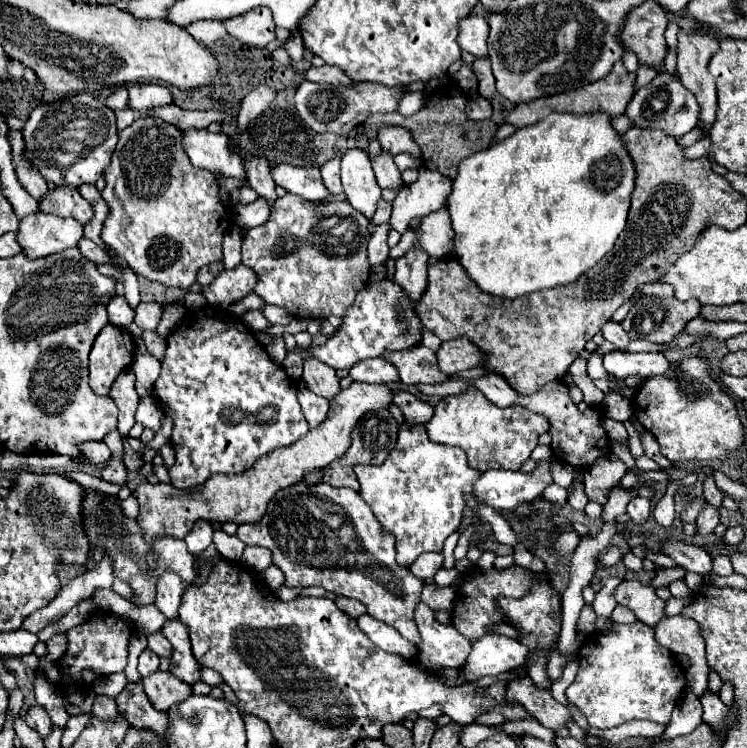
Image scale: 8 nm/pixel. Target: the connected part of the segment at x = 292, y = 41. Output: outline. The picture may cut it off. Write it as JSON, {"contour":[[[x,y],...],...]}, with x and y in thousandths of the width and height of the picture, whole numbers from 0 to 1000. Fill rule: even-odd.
{"contour":[[[391,43],[388,51],[380,56],[380,67],[386,70],[386,75],[394,80],[394,83],[402,83],[404,75],[407,75],[407,59],[404,59],[404,48],[402,43]]]}

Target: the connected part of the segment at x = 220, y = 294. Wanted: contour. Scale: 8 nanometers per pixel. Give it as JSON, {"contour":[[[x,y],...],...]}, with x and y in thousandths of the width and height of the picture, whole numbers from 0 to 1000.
{"contour":[[[321,353],[313,361],[297,361],[281,382],[270,385],[270,390],[281,409],[303,414],[303,409],[340,390],[343,380],[345,380],[345,366],[332,356]]]}

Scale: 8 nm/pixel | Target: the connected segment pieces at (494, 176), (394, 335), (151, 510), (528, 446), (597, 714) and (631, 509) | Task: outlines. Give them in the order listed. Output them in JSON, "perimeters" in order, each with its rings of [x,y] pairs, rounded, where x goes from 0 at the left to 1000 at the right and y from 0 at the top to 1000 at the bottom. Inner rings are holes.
{"perimeters":[[[[736,150],[731,160],[691,174],[677,187],[637,203],[613,222],[608,254],[597,273],[610,310],[610,342],[627,369],[661,396],[693,398],[728,385],[766,380],[822,329],[838,302],[849,249],[849,214],[838,201],[838,190],[822,174],[814,150]],[[798,230],[806,233],[811,251],[798,246]]],[[[509,374],[479,390],[469,417],[463,417],[463,422],[458,425],[458,436],[447,444],[447,449],[442,449],[428,463],[415,463],[415,465],[394,463],[394,471],[402,476],[418,476],[423,481],[431,481],[434,487],[452,495],[452,492],[471,492],[477,484],[487,479],[509,476],[514,468],[541,468],[557,463],[562,455],[565,455],[565,433],[560,422],[549,414],[549,406],[541,398],[538,388],[527,382],[525,374]],[[533,412],[541,414],[544,422],[541,430],[530,428]]],[[[471,511],[466,519],[455,521],[447,535],[442,535],[439,559],[426,572],[415,575],[396,594],[369,599],[367,604],[361,604],[361,610],[351,610],[351,615],[345,615],[345,620],[340,620],[340,626],[335,626],[335,631],[327,631],[324,636],[281,636],[281,642],[276,642],[270,652],[257,652],[254,658],[241,658],[228,647],[187,647],[179,655],[179,663],[187,671],[185,701],[193,706],[195,722],[206,722],[209,717],[220,714],[233,719],[249,719],[265,693],[295,701],[345,698],[353,690],[361,666],[372,655],[402,644],[410,631],[436,626],[444,615],[458,610],[469,596],[469,578],[474,575],[479,561],[493,551],[519,545],[525,540],[525,529],[527,524],[522,513]]],[[[629,516],[616,527],[594,529],[584,540],[581,559],[570,567],[570,578],[578,591],[618,599],[629,623],[643,631],[656,626],[696,628],[696,623],[710,612],[710,604],[720,596],[720,583],[734,578],[734,561],[731,556],[715,553],[699,543],[667,545],[637,516]]],[[[859,832],[822,834],[814,845],[793,848],[776,866],[774,888],[774,901],[758,920],[758,933],[801,976],[825,973],[841,963],[894,968],[918,918],[916,893],[894,866],[878,861],[876,842]]],[[[857,663],[846,666],[846,668],[841,671],[841,682],[838,682],[838,684],[843,687],[843,693],[846,693],[851,701],[859,701],[859,698],[865,698],[865,693],[867,693],[867,687],[870,687],[870,668],[867,668],[867,666],[857,666]]]]}

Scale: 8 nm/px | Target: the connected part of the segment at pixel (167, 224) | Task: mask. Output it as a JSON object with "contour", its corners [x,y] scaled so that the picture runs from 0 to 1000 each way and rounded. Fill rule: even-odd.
{"contour":[[[203,155],[182,158],[177,168],[161,176],[158,195],[139,238],[142,251],[137,257],[137,265],[147,275],[147,289],[139,299],[137,321],[155,342],[171,350],[179,366],[249,388],[262,377],[262,366],[270,356],[300,348],[297,321],[311,302],[308,294],[313,294],[313,281],[308,283],[308,275],[295,267],[289,233],[281,227],[260,225],[254,219],[254,211],[244,195],[241,171]]]}

